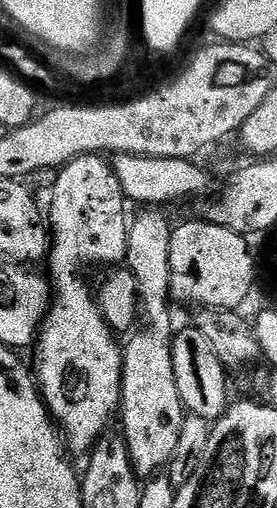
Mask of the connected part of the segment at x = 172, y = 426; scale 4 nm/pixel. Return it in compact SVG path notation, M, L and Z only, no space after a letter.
M143 208L140 210L143 211L141 211L136 218L134 215L134 217L130 219L127 228L127 257L125 259L125 266L126 269L131 271L131 275L135 277L135 283L137 284L137 292L139 293L139 316L135 329L131 331L129 337L126 339L126 342L128 341L127 346L125 342L125 345L122 347L123 370L122 378L119 381L119 410L121 411L121 418L123 414L123 430L121 429L121 437L123 441L127 443L127 452L129 454L129 460L131 461L131 467L135 470L136 475L138 475L140 479L147 480L152 476L158 475L173 456L173 450L177 445L178 432L182 426L185 411L183 409L181 396L177 392L177 384L173 376L173 360L171 359L171 340L173 337L173 329L171 330L171 306L173 307L173 299L171 296L171 273L169 272L169 244L171 243L171 231L173 226L172 223L167 223L167 218L162 214L164 212L162 209Z

